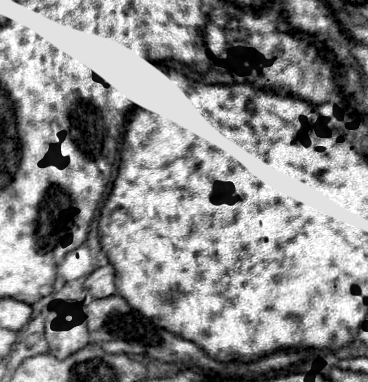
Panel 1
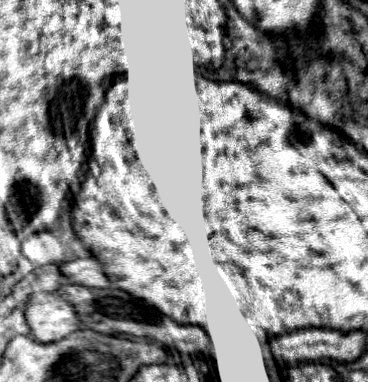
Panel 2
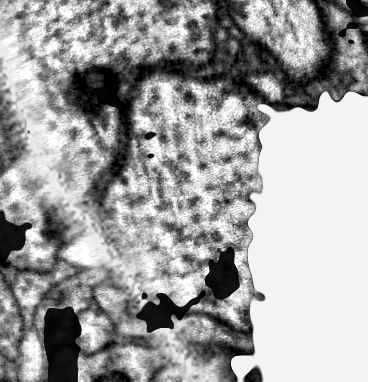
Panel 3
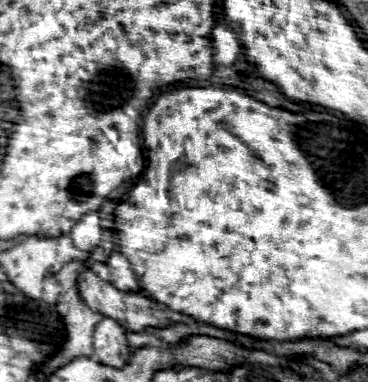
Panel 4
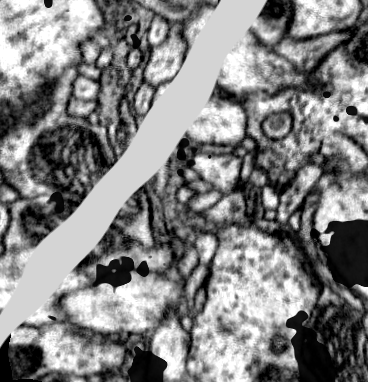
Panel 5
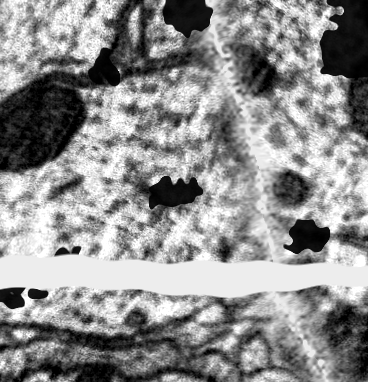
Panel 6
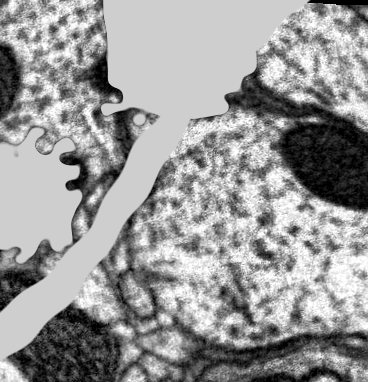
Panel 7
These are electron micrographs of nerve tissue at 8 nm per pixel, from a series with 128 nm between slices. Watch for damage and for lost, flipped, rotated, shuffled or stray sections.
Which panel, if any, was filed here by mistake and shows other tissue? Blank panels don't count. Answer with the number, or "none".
5

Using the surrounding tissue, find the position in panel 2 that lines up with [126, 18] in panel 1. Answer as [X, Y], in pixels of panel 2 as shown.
[99, 33]

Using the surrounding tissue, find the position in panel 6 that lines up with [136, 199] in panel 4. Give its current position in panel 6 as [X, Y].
[235, 172]

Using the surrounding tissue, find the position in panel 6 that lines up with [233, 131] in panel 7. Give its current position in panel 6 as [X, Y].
[131, 106]

